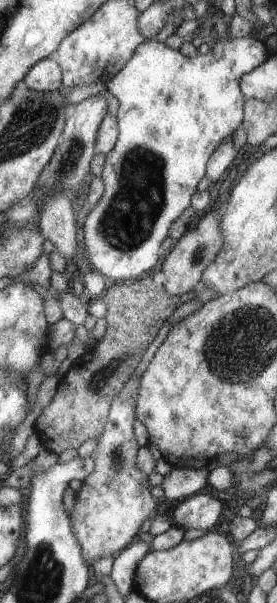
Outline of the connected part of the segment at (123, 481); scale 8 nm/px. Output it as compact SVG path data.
M141 374L128 380L121 392L113 399L105 432L97 440L97 456L91 476L83 481L83 486L75 494L75 504L69 510L88 566L103 556L116 556L135 540L141 524L153 517L157 500L151 494L151 484L147 474L135 466L139 444L133 436L137 395L140 394Z

